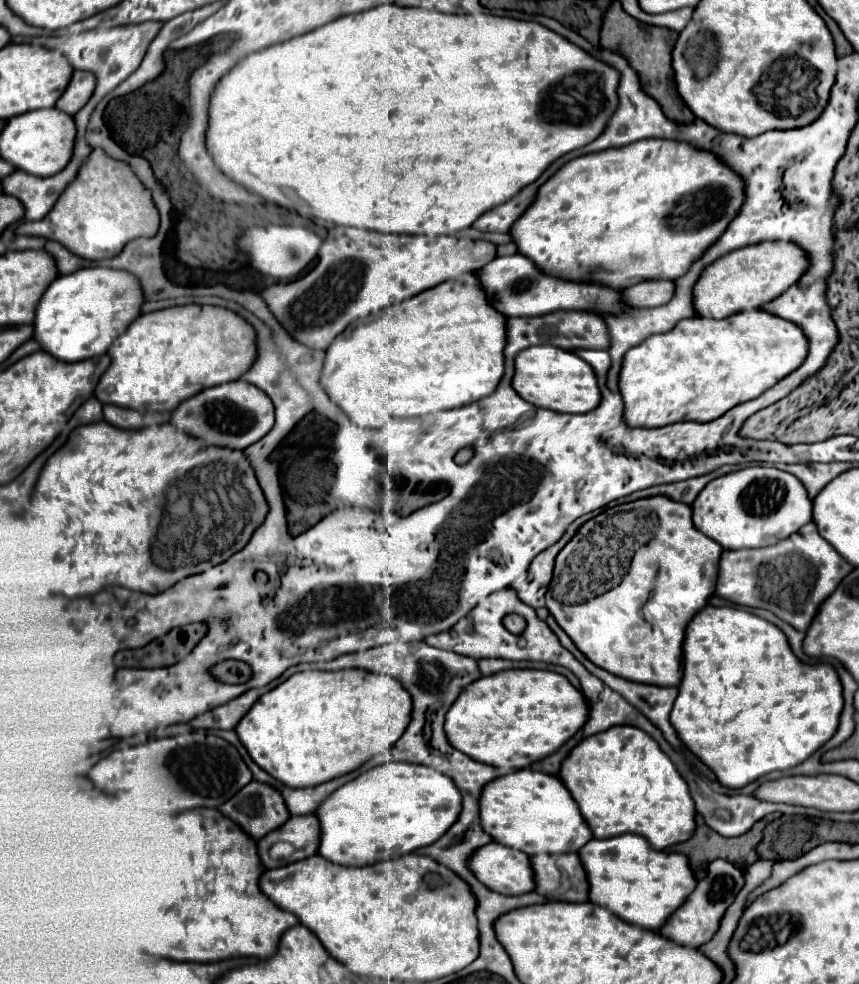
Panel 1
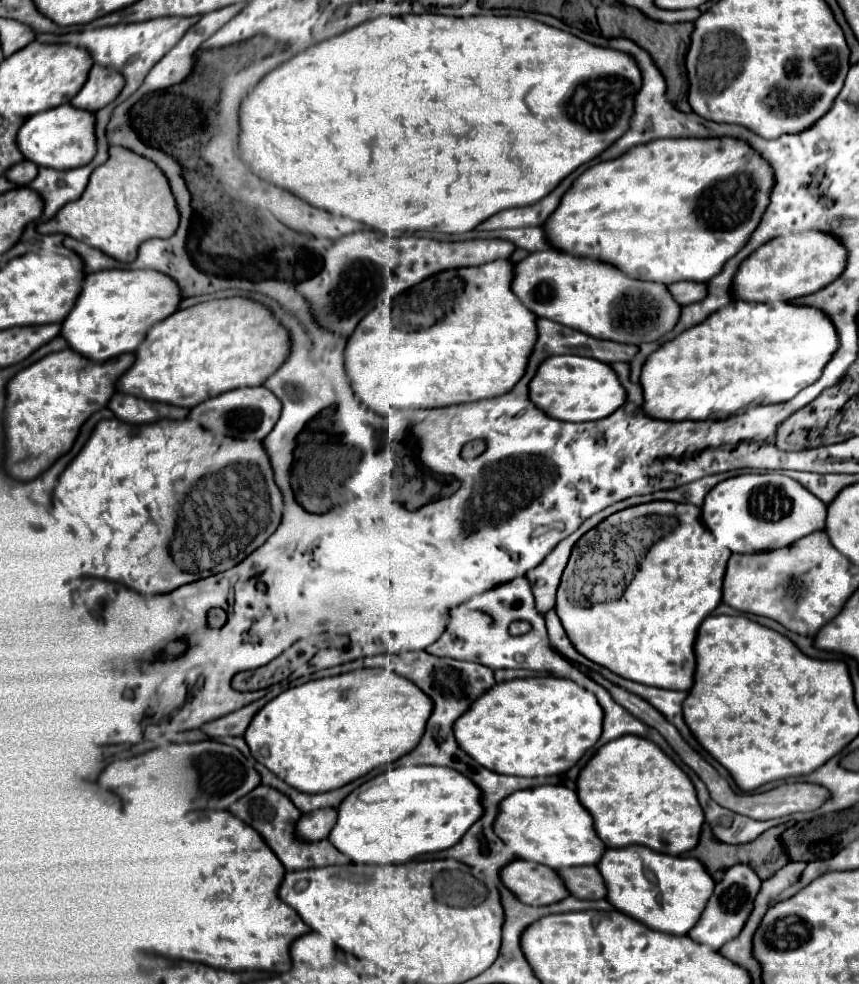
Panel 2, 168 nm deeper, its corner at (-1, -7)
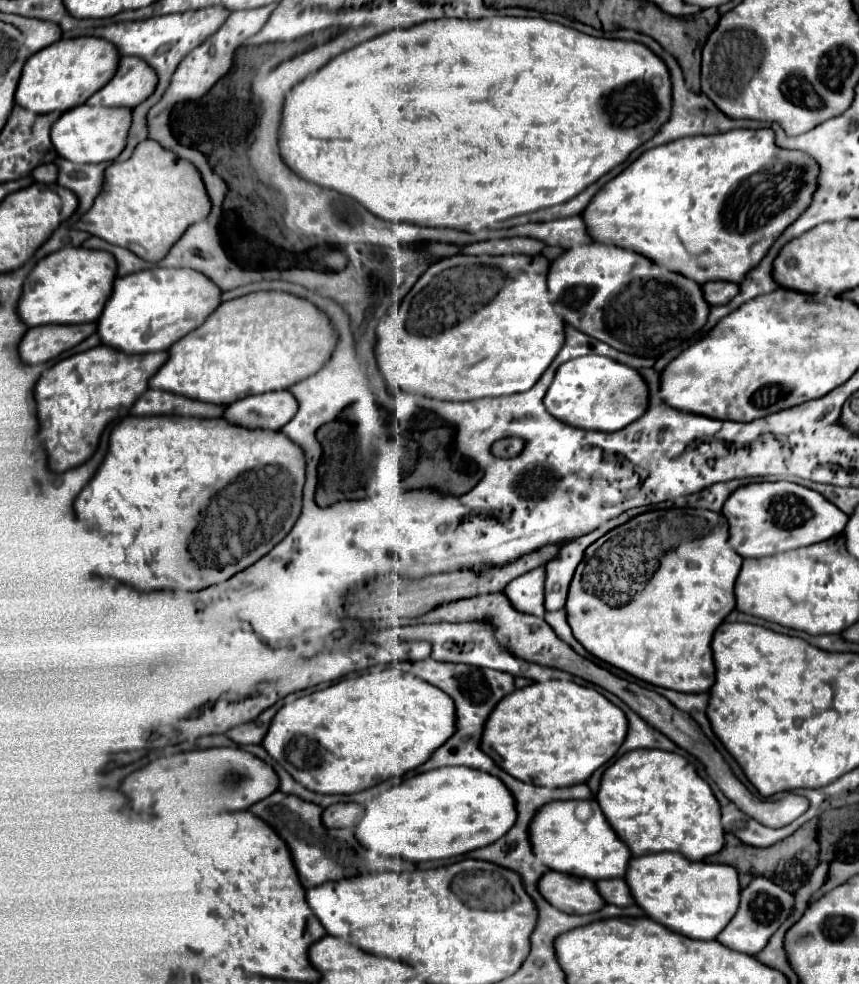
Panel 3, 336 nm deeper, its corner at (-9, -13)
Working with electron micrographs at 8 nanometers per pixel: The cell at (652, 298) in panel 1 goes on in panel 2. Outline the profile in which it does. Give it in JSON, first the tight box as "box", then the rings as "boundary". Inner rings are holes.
{"box":[667,281,707,307],"boundary":[[[679,281],[679,283],[671,283],[667,285],[669,293],[673,295],[673,299],[683,307],[689,303],[697,303],[697,299],[703,299],[707,293],[707,285],[705,283],[693,283],[693,281]]]}

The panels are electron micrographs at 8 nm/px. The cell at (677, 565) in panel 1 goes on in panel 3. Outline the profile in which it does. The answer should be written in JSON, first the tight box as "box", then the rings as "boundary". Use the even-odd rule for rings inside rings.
{"box":[567,509,743,693],"boundary":[[[669,509],[667,513],[663,515],[669,515],[669,519],[675,519],[675,533],[673,537],[679,537],[679,539],[687,539],[685,543],[681,543],[677,549],[669,551],[667,555],[663,555],[661,563],[659,563],[659,569],[657,573],[651,577],[651,581],[645,585],[645,589],[641,593],[637,593],[629,603],[621,605],[621,607],[611,607],[607,605],[605,601],[601,601],[599,597],[587,593],[583,587],[569,587],[569,599],[567,599],[567,619],[569,619],[569,625],[573,629],[573,635],[575,639],[591,653],[595,655],[597,659],[621,669],[621,671],[627,671],[631,673],[633,677],[641,679],[641,681],[647,681],[651,685],[659,685],[659,687],[667,687],[667,689],[673,689],[673,691],[683,691],[683,693],[703,693],[703,691],[709,691],[711,685],[715,683],[715,665],[713,665],[713,651],[711,651],[711,639],[713,639],[713,633],[715,629],[723,623],[723,619],[735,609],[735,593],[733,593],[733,587],[735,587],[735,579],[739,575],[739,569],[741,569],[741,563],[743,563],[743,557],[733,551],[727,543],[729,539],[729,525],[727,525],[727,519],[721,517],[719,513],[713,513],[713,511],[703,511],[703,509]]]}

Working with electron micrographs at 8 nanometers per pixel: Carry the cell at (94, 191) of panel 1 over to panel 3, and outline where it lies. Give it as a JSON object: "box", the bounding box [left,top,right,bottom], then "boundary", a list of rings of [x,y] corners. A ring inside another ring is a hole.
{"box":[75,139,211,263],"boundary":[[[145,139],[135,147],[127,161],[111,163],[107,167],[105,191],[75,223],[75,229],[97,235],[113,245],[127,247],[129,251],[139,253],[139,257],[159,263],[187,227],[205,221],[209,213],[211,199],[195,165],[175,157],[173,151],[161,147],[157,141]]]}

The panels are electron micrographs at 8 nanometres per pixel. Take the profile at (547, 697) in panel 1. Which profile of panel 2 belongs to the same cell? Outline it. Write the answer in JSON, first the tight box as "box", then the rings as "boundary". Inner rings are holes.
{"box":[453,674,603,777],"boundary":[[[549,674],[532,676],[529,679],[513,679],[487,689],[453,725],[459,747],[481,767],[501,775],[543,777],[565,773],[569,767],[573,767],[583,757],[583,753],[601,737],[603,711],[593,693],[585,691],[567,678]]]}

